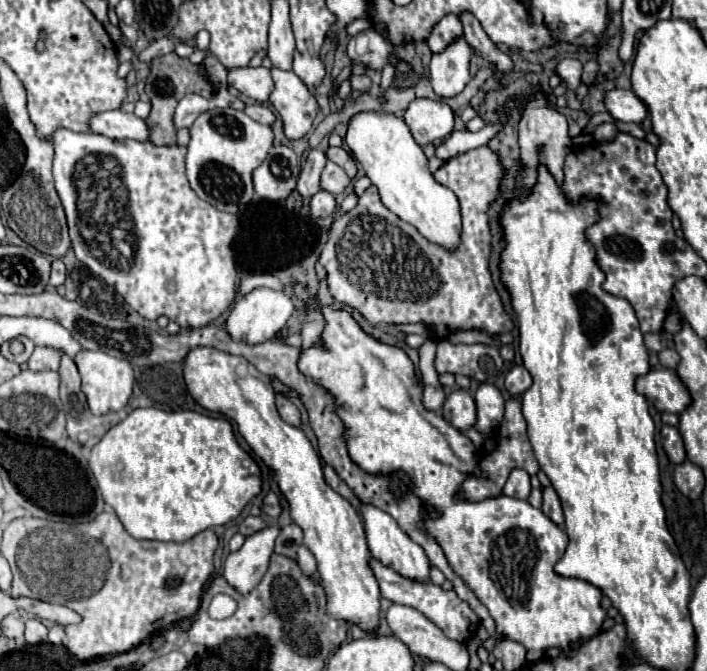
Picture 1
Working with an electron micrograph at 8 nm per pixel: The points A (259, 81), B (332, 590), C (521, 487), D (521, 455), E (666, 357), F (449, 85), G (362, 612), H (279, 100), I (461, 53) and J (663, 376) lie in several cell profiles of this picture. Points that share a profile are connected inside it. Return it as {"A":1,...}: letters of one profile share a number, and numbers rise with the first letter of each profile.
{"A":1,"B":2,"C":3,"D":4,"E":5,"F":6,"G":2,"H":7,"I":6,"J":8}

